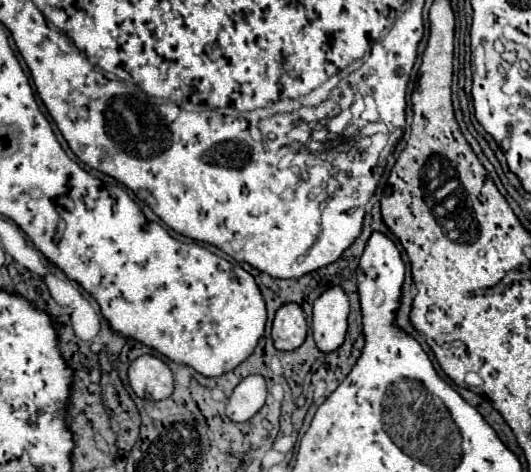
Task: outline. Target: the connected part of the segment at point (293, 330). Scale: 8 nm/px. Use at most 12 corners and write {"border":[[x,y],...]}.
{"border":[[298,304],[278,308],[272,340],[278,350],[296,350],[306,338]]}

